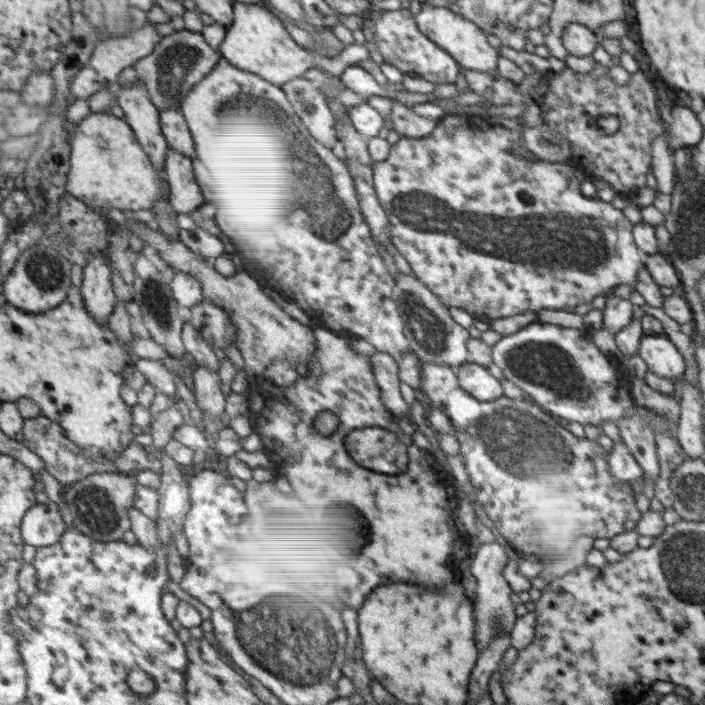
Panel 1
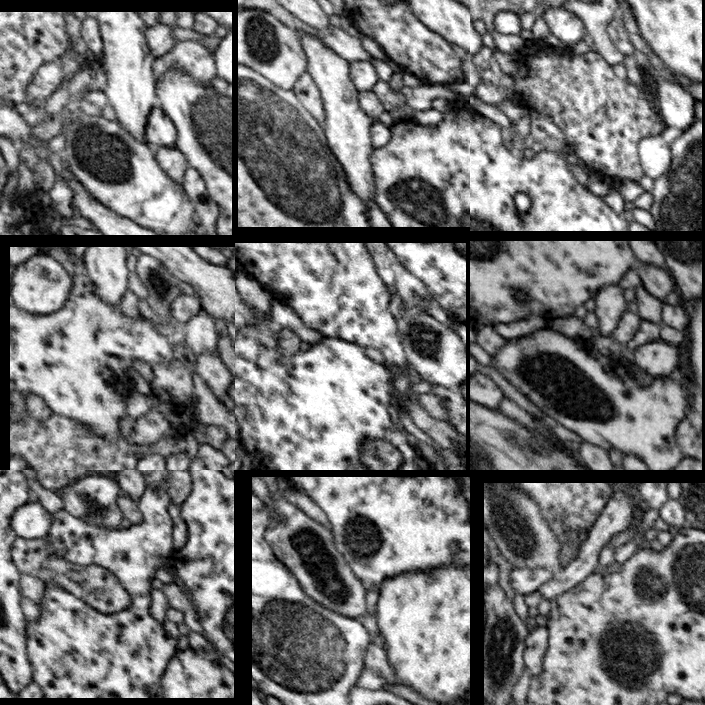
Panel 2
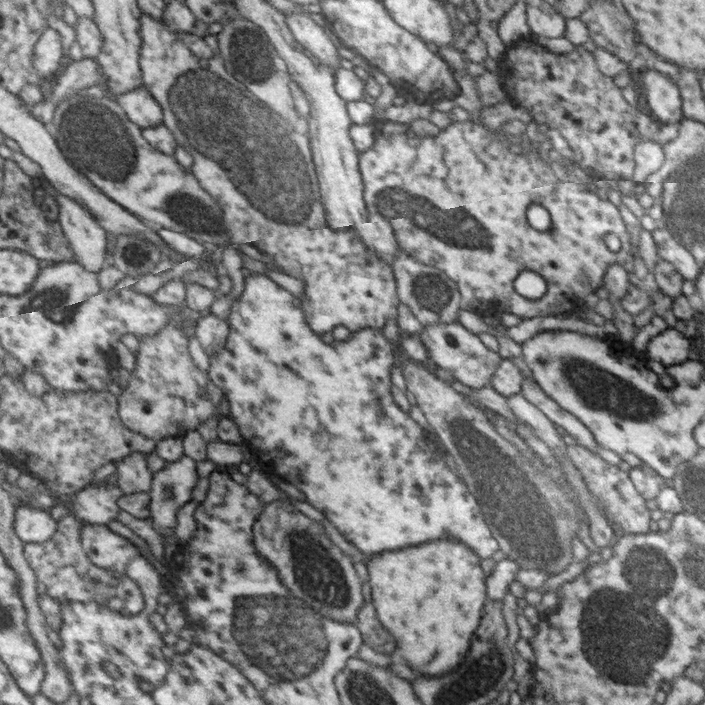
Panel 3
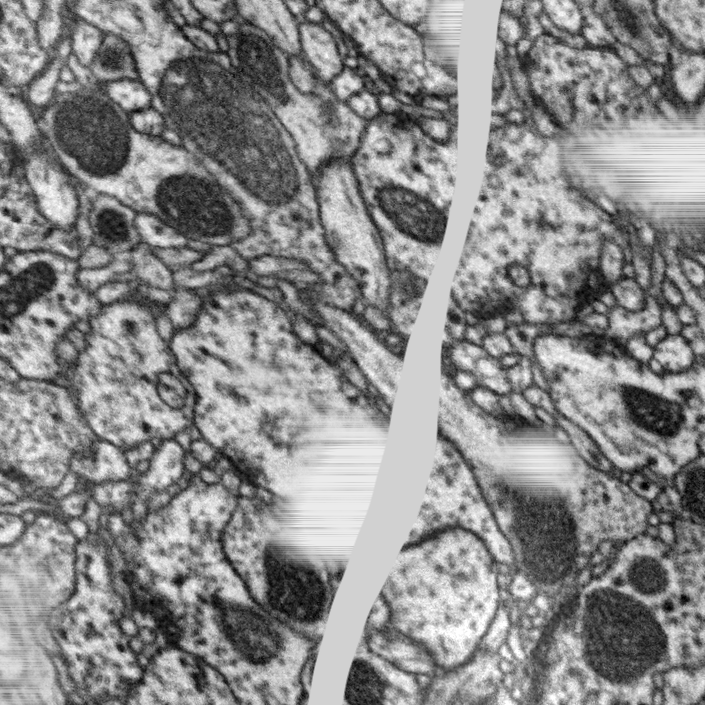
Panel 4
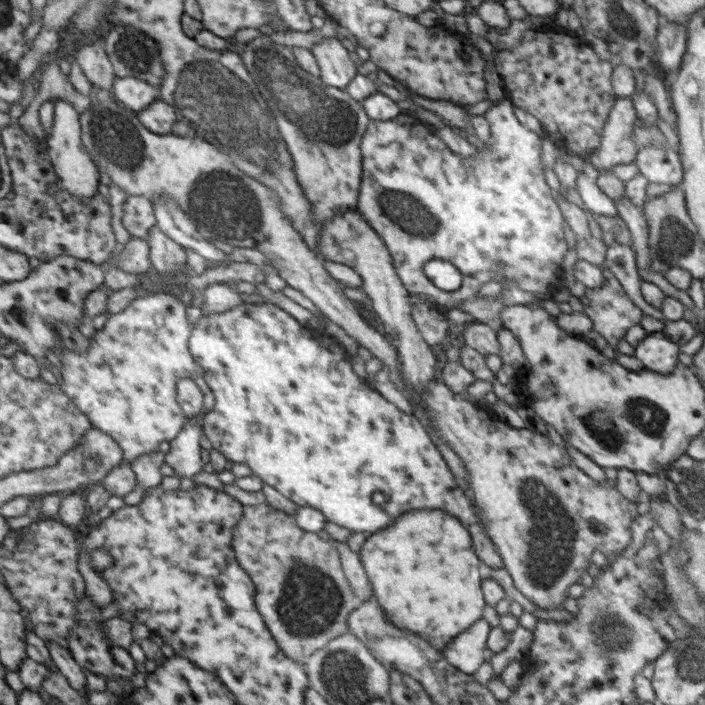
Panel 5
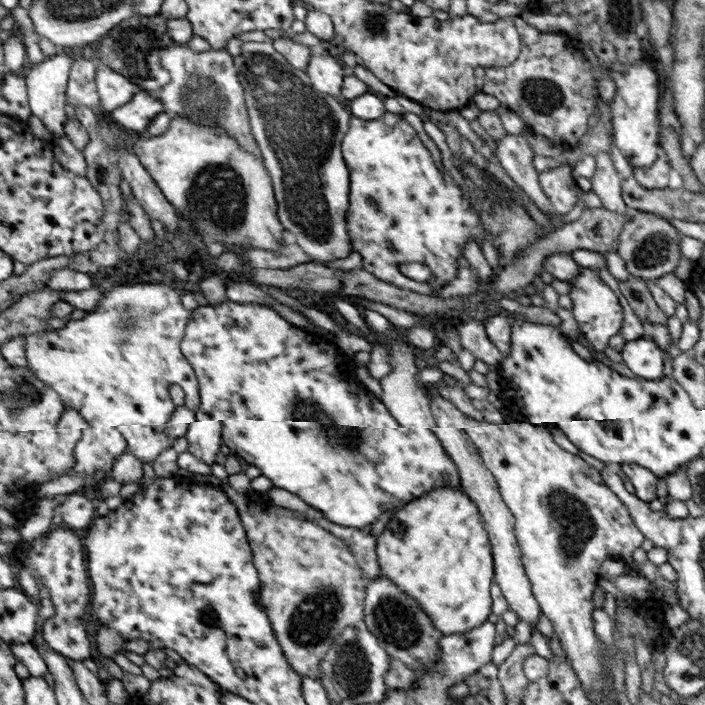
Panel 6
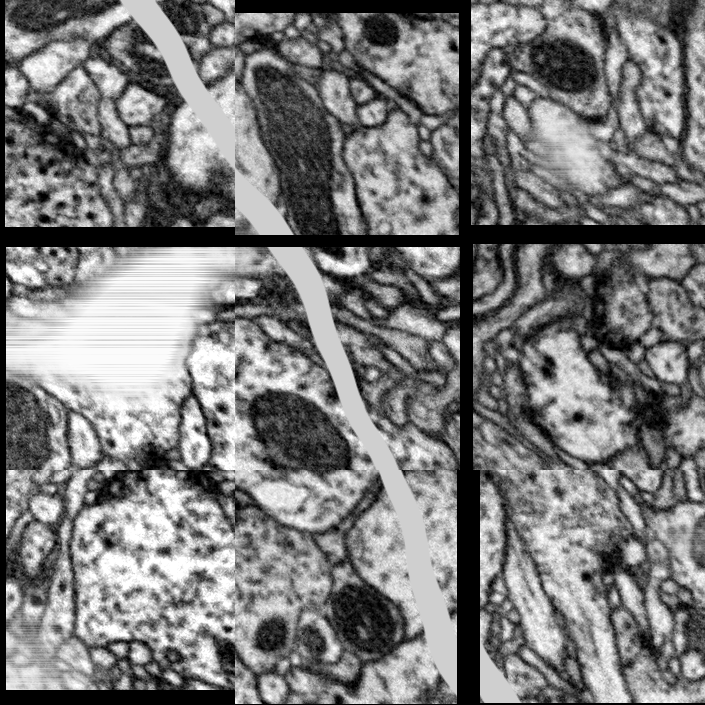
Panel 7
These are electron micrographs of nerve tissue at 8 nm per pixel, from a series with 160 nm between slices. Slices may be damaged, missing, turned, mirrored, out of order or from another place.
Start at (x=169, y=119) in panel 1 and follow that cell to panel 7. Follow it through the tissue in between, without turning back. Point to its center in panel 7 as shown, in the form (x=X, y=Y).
(x=113, y=83)

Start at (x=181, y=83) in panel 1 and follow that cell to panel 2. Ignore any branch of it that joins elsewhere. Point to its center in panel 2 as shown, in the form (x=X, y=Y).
(x=195, y=58)

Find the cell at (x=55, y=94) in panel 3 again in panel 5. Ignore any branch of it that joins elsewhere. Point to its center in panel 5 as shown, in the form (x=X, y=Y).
(x=133, y=54)

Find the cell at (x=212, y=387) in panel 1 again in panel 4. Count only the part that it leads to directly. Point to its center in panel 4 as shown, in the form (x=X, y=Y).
(x=182, y=312)

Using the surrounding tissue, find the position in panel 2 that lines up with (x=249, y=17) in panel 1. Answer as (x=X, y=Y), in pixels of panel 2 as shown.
(x=252, y=8)

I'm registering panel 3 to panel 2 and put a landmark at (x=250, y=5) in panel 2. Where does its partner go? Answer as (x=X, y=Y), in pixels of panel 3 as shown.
(x=237, y=16)

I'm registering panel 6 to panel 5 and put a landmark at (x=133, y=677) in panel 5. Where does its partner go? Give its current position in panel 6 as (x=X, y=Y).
(x=145, y=676)

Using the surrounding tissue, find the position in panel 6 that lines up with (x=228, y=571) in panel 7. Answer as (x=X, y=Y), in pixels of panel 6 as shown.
(x=244, y=580)

